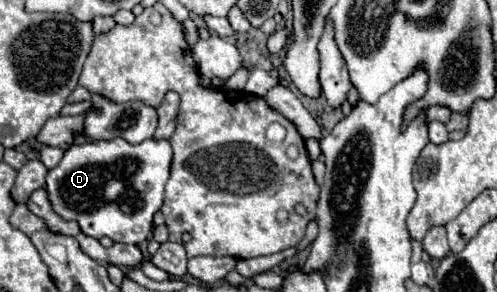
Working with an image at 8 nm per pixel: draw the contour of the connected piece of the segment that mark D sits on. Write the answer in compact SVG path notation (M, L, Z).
M125 138L111 140L85 140L83 144L73 144L65 150L61 162L47 174L47 196L59 218L65 222L73 220L79 224L81 232L101 240L109 236L113 242L121 244L141 244L149 238L153 230L153 216L163 206L163 190L169 178L173 160L173 150L169 140L149 138L141 144L129 144Z

